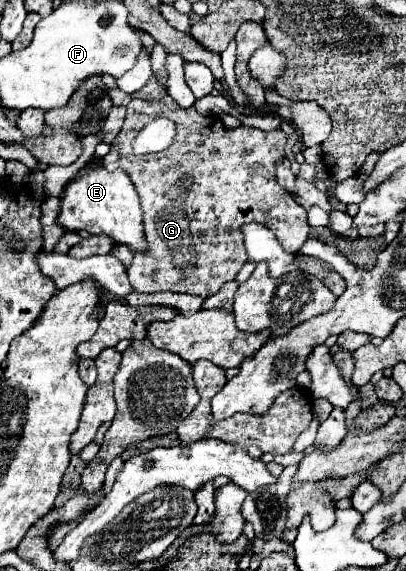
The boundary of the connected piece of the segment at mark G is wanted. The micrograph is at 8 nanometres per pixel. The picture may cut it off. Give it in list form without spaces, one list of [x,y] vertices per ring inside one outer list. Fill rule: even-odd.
[[[168,95],[158,101],[142,101],[132,99],[128,105],[126,121],[122,131],[110,145],[110,153],[102,159],[102,165],[108,171],[116,167],[124,169],[142,201],[144,211],[144,231],[148,239],[148,255],[134,255],[132,267],[128,267],[128,277],[138,293],[158,293],[158,291],[172,291],[172,293],[190,293],[202,299],[212,297],[224,283],[232,281],[238,271],[248,261],[246,249],[242,245],[240,223],[258,221],[264,223],[270,231],[276,233],[280,245],[288,253],[298,253],[304,241],[310,237],[308,213],[300,207],[294,197],[282,189],[276,181],[276,161],[284,157],[286,135],[278,131],[262,131],[254,127],[240,125],[236,129],[226,129],[220,117],[206,115],[202,117],[196,113],[194,107],[184,111],[176,107],[176,101]],[[156,117],[168,117],[176,125],[176,137],[172,143],[172,153],[152,153],[152,155],[136,155],[132,149],[132,139],[140,133],[140,129]]]

